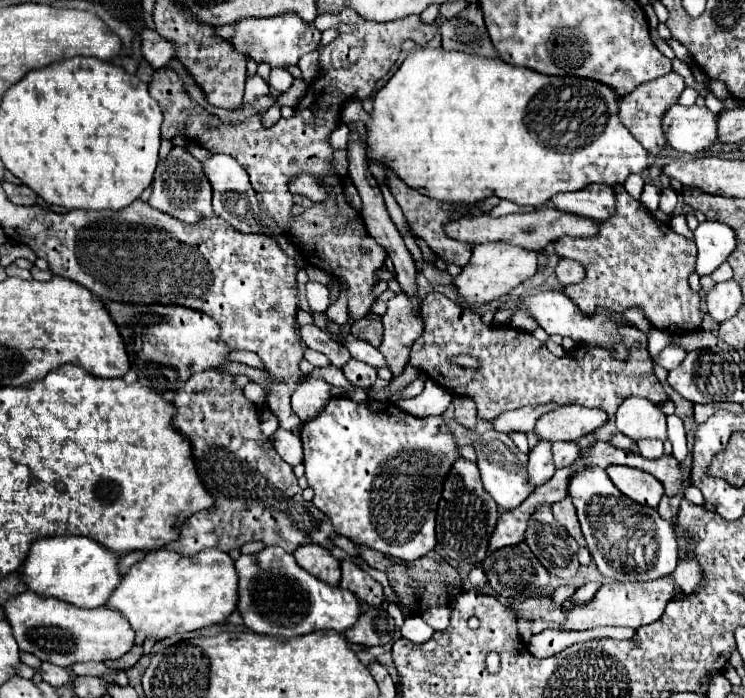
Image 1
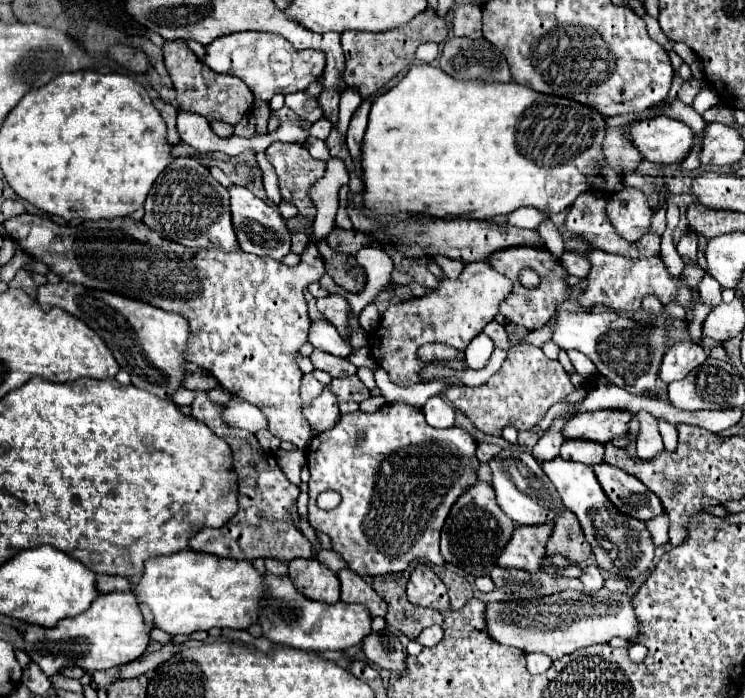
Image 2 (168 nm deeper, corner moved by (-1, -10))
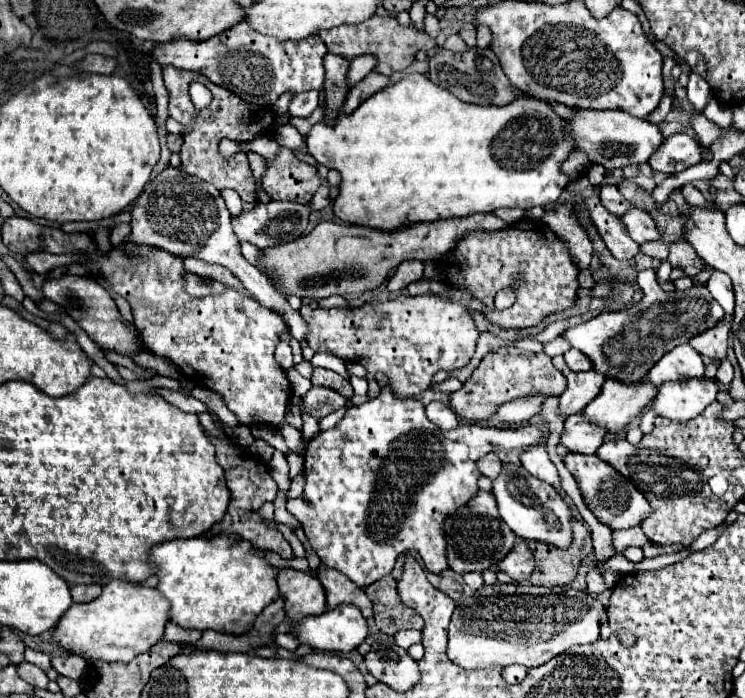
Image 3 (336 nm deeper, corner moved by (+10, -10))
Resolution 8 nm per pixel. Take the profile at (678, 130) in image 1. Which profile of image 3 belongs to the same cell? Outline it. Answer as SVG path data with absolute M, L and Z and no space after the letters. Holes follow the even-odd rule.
M579 110L577 116L573 116L569 120L569 126L573 130L575 148L587 152L587 156L593 164L601 164L607 170L647 162L649 156L665 140L665 136L657 124L629 116L621 110Z

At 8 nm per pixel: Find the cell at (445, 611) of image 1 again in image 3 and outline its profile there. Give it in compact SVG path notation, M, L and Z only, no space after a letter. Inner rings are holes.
M401 630L395 634L397 646L401 646L405 650L413 644L421 644L421 640L423 640L423 632L419 632L419 630Z

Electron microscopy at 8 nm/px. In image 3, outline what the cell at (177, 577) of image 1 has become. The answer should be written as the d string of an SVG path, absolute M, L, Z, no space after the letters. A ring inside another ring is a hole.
M217 536L217 538L191 538L191 540L171 540L163 542L151 548L149 562L155 570L155 576L159 578L159 584L155 586L161 596L167 598L171 604L169 610L169 622L181 626L181 628L195 628L195 630L215 630L223 634L245 634L249 628L253 628L255 616L271 604L277 596L277 582L271 566L263 558L265 552L255 550L245 540L237 540L231 536Z

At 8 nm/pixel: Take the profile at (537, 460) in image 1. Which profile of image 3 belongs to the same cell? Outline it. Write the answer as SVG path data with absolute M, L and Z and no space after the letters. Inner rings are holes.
M563 356L553 357L553 365L567 378L567 390L559 396L559 412L563 418L581 412L601 390L605 378L595 370L571 372Z

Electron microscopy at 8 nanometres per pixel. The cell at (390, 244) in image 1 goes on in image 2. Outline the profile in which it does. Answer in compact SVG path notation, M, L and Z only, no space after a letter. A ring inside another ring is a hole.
M364 98L362 104L358 106L358 110L354 112L354 116L350 120L350 126L348 126L348 132L346 132L346 144L348 144L350 156L354 160L354 166L356 166L358 174L360 174L360 144L362 144L362 136L364 136L366 124L368 124L370 106L372 106L372 98Z

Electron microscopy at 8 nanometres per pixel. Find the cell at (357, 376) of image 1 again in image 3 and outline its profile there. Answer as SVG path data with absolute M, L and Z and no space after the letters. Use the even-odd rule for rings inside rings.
M313 386L303 396L303 404L305 404L307 412L313 418L317 418L317 420L321 420L323 416L335 412L337 408L343 408L347 402L349 400L343 394L339 394L337 390L333 390L333 388L321 388L321 386Z

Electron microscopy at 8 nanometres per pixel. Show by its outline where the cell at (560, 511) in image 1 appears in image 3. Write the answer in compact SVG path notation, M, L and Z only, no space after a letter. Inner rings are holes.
M573 518L571 530L573 542L569 548L557 548L547 542L531 540L535 570L529 580L533 586L563 586L575 578L581 560L593 550L593 546L591 534L583 522Z

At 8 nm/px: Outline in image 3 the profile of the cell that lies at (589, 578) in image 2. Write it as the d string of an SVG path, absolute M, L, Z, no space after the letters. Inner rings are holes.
M589 572L587 574L587 590L591 594L601 594L605 590L605 582L603 582L601 574L597 574L597 572Z

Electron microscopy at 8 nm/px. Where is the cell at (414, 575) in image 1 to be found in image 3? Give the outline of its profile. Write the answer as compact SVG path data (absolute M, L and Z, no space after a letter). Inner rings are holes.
M379 580L365 588L369 600L375 608L375 624L385 634L397 634L405 628L423 630L421 616L415 610L409 610L401 604L395 588L395 580Z

